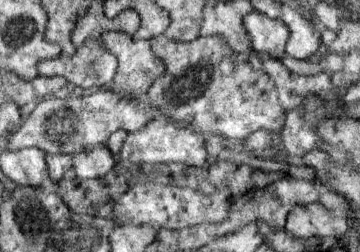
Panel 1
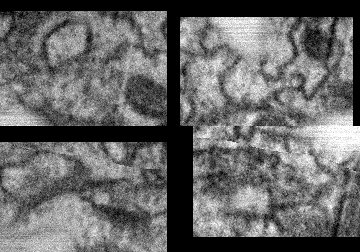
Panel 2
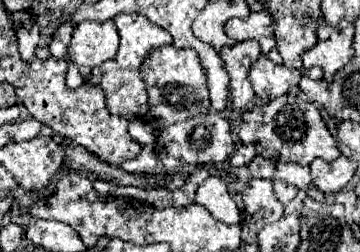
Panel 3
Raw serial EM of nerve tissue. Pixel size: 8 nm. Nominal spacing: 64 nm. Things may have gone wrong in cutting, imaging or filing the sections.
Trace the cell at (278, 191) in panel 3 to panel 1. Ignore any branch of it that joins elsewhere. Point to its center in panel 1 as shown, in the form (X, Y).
(94, 162)

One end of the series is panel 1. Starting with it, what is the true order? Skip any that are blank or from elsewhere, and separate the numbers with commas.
1, 2, 3

